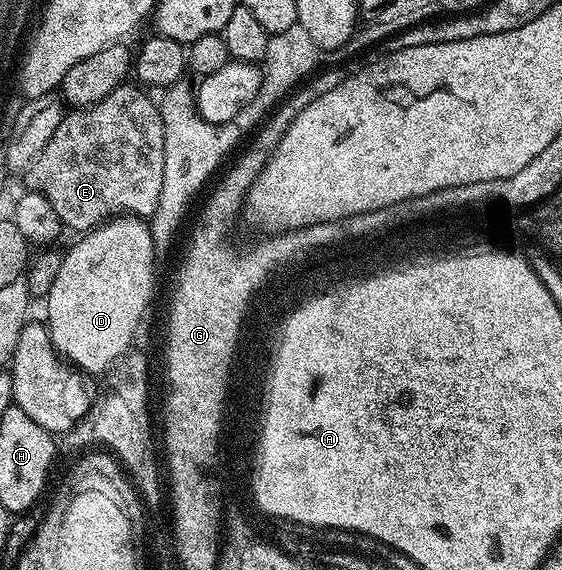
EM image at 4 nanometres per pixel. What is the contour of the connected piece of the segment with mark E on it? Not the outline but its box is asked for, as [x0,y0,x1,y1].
[24,81,163,233]

